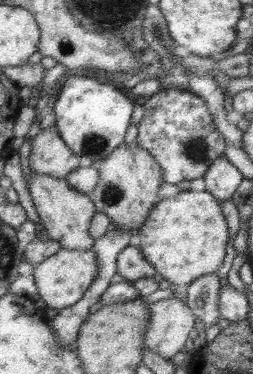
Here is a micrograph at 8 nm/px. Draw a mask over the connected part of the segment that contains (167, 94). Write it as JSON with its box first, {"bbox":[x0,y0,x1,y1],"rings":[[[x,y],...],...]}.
{"bbox":[135,87,225,184],"rings":[[[162,87],[143,106],[144,118],[138,125],[135,143],[164,171],[164,184],[199,179],[216,159],[225,157],[225,138],[217,131],[202,96],[178,88]]]}

